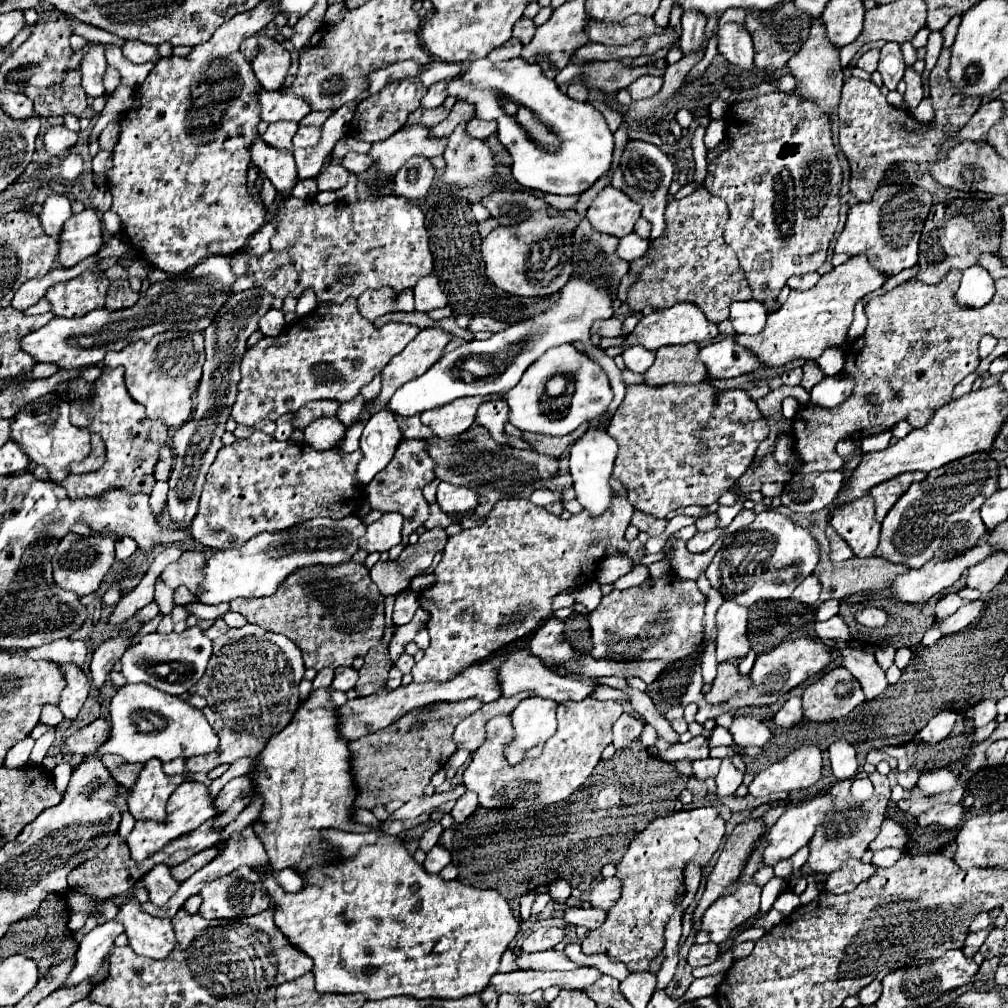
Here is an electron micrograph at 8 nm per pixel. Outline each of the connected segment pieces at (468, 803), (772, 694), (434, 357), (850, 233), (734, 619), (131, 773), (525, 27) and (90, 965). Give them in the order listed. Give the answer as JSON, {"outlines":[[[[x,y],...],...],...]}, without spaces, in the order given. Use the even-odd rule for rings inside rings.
{"outlines":[[[[466,791],[466,793],[456,801],[456,805],[452,807],[450,815],[454,817],[454,821],[462,823],[468,815],[472,815],[472,811],[474,811],[476,807],[478,807],[478,797],[476,797],[476,793],[474,793],[474,791]]],[[[796,637],[796,639],[786,639],[782,641],[778,647],[774,647],[772,651],[768,653],[760,653],[752,671],[750,671],[750,677],[752,677],[752,689],[746,691],[746,693],[740,693],[740,695],[734,695],[732,699],[724,701],[720,704],[709,704],[704,699],[704,694],[701,693],[703,687],[702,670],[700,666],[696,666],[694,669],[694,675],[690,679],[688,687],[686,687],[686,693],[682,695],[682,703],[688,704],[689,702],[696,702],[699,706],[699,710],[696,714],[695,721],[703,725],[707,720],[715,719],[720,714],[729,712],[730,709],[738,709],[738,707],[748,707],[748,705],[770,705],[772,701],[776,701],[780,697],[780,693],[786,693],[790,689],[794,689],[796,685],[804,683],[808,677],[812,677],[814,673],[820,673],[826,665],[830,663],[830,647],[826,647],[820,639],[814,639],[814,637]]],[[[422,329],[398,355],[394,355],[380,373],[382,391],[368,405],[371,415],[383,409],[398,387],[426,373],[442,357],[442,349],[448,341],[450,337],[444,329]]],[[[880,185],[870,203],[858,203],[850,207],[846,227],[840,233],[834,253],[860,255],[864,253],[872,267],[878,267],[884,275],[892,277],[906,267],[918,263],[918,239],[932,207],[932,195],[912,185]]],[[[724,601],[724,605],[718,609],[718,615],[716,615],[718,663],[728,661],[732,657],[744,657],[750,651],[746,623],[748,623],[748,609],[732,601]]],[[[104,755],[102,757],[104,767],[110,771],[110,775],[124,787],[134,787],[138,773],[142,771],[142,765],[130,765],[124,759],[120,759],[118,755]]],[[[522,17],[522,19],[518,19],[518,23],[514,25],[512,37],[518,37],[522,43],[528,43],[528,41],[532,39],[534,31],[536,31],[536,25],[534,25],[534,21],[532,21],[530,17]]],[[[106,921],[106,923],[98,925],[94,931],[86,933],[76,951],[76,963],[62,985],[72,987],[84,979],[96,977],[100,973],[100,969],[104,967],[106,955],[114,947],[114,939],[122,931],[124,931],[124,927],[120,923]]]]}

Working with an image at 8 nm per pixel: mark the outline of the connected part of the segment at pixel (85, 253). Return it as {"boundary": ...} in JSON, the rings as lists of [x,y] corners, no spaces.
{"boundary":[[[84,209],[78,215],[72,215],[64,225],[60,239],[58,261],[62,267],[74,267],[90,255],[96,255],[102,247],[102,221],[94,209]]]}

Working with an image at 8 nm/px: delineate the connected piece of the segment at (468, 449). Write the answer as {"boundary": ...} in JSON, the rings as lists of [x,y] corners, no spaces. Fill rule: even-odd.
{"boundary":[[[472,425],[458,437],[472,437],[472,439],[438,439],[428,441],[426,451],[436,461],[436,477],[446,483],[470,487],[480,495],[480,505],[476,507],[474,517],[486,517],[496,501],[500,499],[530,499],[532,491],[538,487],[548,487],[558,471],[560,459],[538,455],[530,449],[514,449],[508,445],[498,445],[486,427]]]}

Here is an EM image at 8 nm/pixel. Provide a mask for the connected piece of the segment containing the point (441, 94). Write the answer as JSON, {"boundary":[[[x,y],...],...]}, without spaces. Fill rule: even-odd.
{"boundary":[[[438,81],[438,83],[434,83],[434,85],[426,91],[426,95],[424,95],[422,101],[420,101],[420,107],[422,107],[422,109],[436,109],[436,107],[442,105],[442,101],[444,101],[446,97],[448,97],[448,95],[446,95],[446,81]]]}

